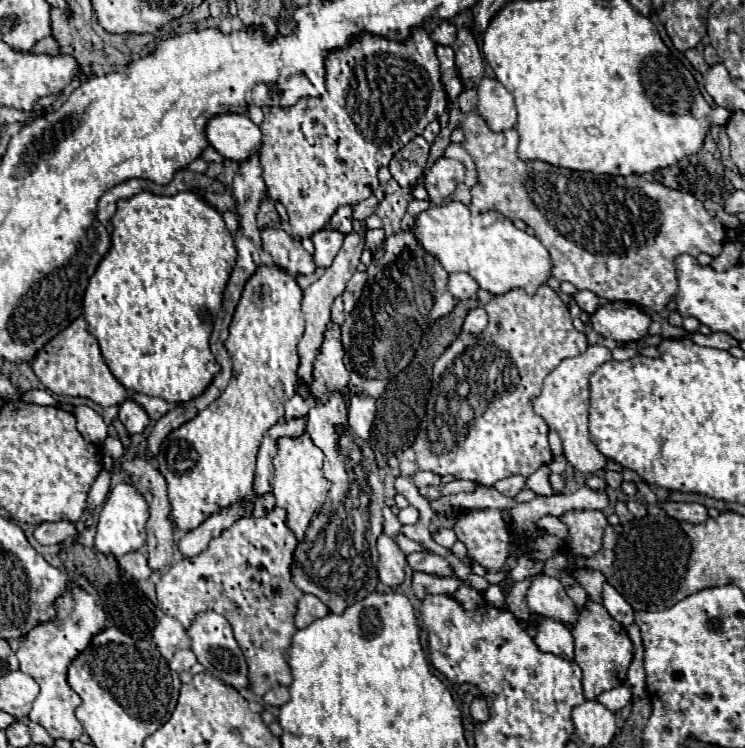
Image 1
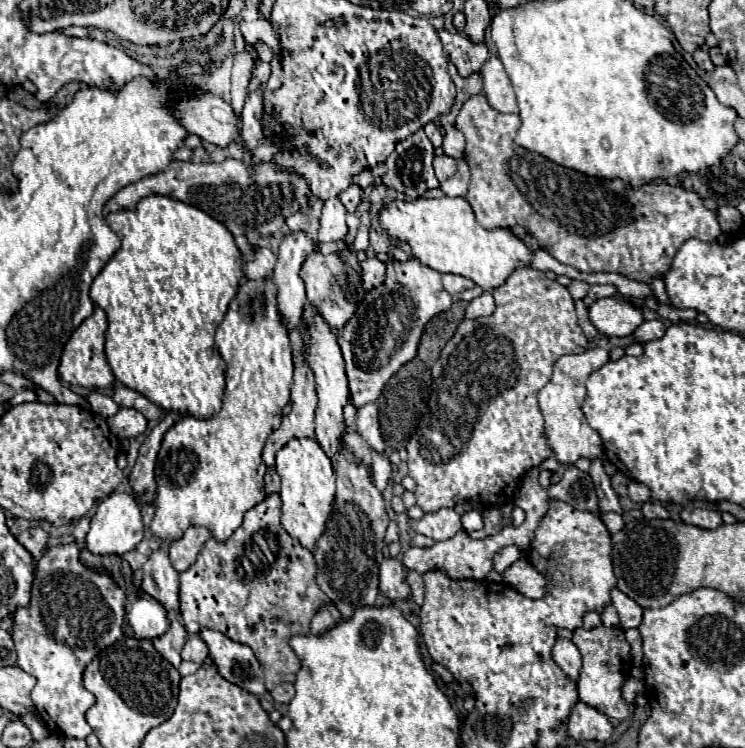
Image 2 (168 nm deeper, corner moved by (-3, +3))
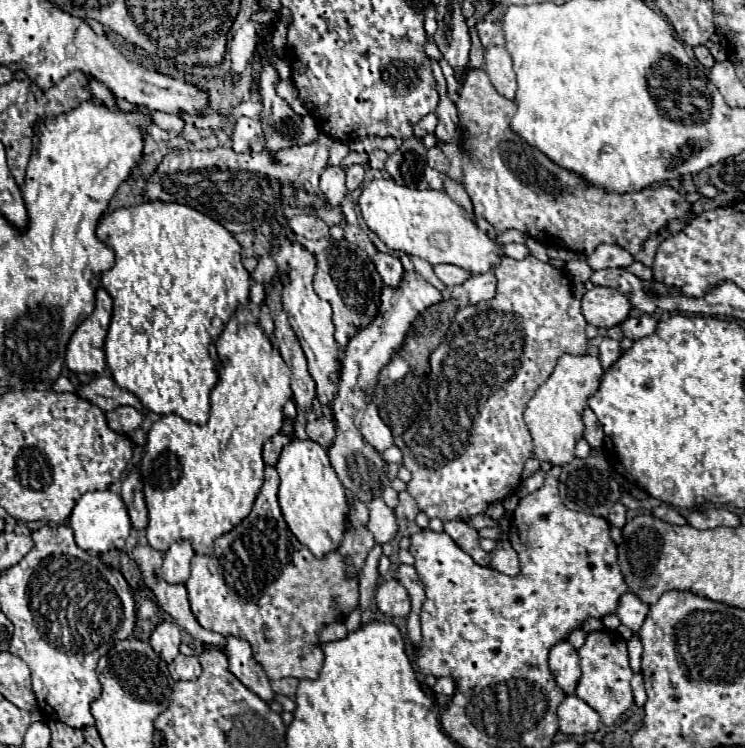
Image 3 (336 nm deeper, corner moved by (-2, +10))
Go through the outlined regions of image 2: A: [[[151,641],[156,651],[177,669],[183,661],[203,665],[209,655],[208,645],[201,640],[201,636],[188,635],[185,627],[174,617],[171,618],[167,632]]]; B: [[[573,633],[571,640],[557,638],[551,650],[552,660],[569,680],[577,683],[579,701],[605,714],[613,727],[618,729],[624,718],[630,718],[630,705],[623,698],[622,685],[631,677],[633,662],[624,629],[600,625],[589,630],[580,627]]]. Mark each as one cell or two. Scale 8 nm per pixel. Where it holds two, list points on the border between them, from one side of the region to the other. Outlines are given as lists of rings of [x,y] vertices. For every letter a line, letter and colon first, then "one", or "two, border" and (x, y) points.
A: two, border (188, 635), (180, 651), (180, 657), (183, 660)
B: two, border (571, 639), (581, 656), (577, 682)

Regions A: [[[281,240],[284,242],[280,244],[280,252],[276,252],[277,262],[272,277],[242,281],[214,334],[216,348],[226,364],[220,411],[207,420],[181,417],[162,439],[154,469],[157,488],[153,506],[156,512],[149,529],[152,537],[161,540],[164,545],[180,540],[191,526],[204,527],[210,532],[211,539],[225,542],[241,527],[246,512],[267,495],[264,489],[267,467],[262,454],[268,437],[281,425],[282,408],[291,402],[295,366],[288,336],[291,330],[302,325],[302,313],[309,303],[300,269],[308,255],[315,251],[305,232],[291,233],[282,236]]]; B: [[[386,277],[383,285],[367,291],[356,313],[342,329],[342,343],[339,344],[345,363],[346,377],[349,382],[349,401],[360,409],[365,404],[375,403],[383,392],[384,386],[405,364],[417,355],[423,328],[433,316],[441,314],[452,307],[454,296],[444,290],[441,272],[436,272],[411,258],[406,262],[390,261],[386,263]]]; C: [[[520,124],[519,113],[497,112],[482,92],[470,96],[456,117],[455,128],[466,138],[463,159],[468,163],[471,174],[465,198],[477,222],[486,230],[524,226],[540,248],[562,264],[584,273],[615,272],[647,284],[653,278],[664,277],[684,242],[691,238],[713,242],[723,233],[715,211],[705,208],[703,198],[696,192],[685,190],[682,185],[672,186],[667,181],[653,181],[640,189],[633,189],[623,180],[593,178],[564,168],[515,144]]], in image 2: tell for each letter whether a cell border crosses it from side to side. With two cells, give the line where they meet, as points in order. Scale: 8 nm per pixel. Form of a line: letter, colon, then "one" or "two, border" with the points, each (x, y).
A: two, border (271, 278), (276, 289), (275, 296), (279, 315), (288, 332)
B: one
C: one

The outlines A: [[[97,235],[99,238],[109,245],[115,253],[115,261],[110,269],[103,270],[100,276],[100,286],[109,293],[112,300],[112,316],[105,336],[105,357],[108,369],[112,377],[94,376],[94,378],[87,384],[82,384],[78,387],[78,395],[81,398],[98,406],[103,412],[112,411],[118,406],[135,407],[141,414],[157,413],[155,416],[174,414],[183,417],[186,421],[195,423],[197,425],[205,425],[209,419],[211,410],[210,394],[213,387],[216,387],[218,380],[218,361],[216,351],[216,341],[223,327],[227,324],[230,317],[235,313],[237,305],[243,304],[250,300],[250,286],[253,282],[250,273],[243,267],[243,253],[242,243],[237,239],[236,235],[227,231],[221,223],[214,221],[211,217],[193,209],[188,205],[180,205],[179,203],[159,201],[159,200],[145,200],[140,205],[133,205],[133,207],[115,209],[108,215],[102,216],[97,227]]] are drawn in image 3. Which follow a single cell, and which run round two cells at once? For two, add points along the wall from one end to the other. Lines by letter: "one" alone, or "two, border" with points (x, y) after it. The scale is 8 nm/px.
A: two, border (112, 377), (122, 388), (130, 390), (140, 400), (147, 412)

